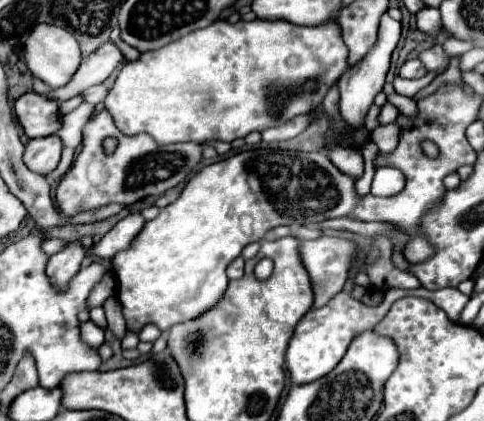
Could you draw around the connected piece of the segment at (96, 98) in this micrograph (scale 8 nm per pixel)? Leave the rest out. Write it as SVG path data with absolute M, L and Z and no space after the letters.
M99 84L87 89L85 93L82 95L84 101L97 105L104 101L108 94L108 89L104 84Z

